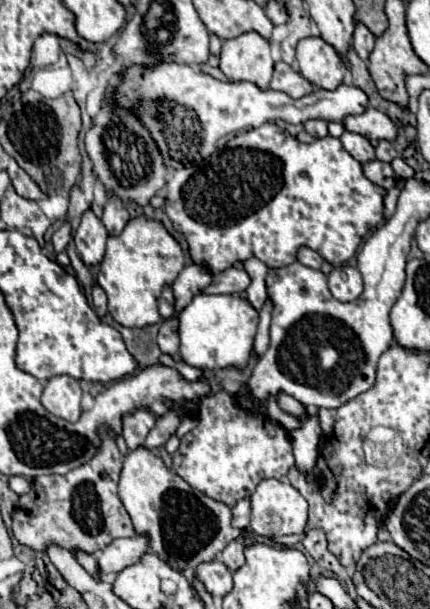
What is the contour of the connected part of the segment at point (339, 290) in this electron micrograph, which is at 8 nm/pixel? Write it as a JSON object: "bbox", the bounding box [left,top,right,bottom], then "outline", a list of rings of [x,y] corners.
{"bbox":[328,265,364,301],"outline":[[[342,265],[332,269],[332,273],[328,275],[328,289],[330,293],[338,299],[338,301],[354,301],[360,297],[364,283],[362,283],[362,275],[358,269],[350,267],[350,265]]]}

